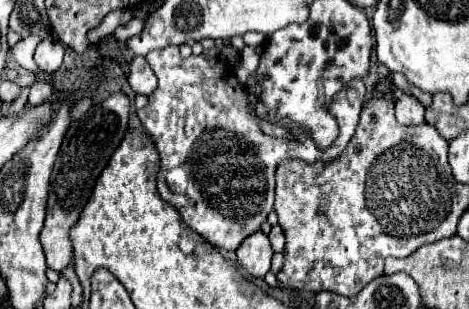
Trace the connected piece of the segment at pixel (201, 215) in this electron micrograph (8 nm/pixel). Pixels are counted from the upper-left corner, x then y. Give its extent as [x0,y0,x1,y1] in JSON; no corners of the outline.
[138,45,364,251]

